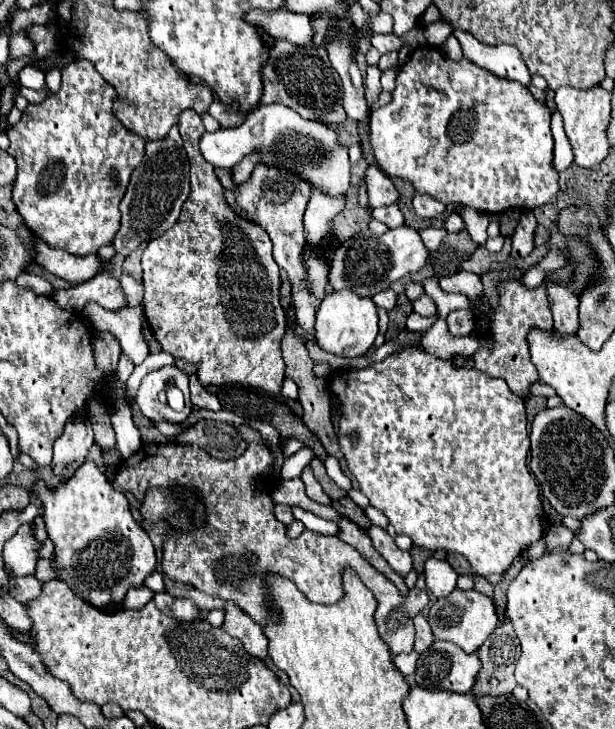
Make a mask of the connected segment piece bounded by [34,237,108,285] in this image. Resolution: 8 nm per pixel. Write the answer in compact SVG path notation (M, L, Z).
M34 237L34 261L44 271L52 273L58 279L64 279L70 285L80 285L108 269L108 263L100 255L74 257L60 249L52 249L46 241Z

